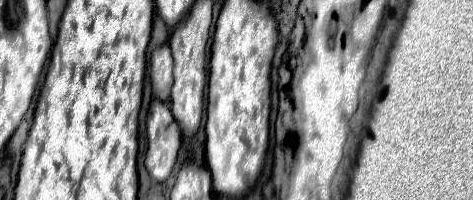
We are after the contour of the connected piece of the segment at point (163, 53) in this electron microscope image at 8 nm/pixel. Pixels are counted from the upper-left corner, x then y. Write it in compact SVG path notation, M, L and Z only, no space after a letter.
M168 43L160 45L152 51L150 81L152 81L154 97L160 101L168 101L170 89L172 89L172 53L170 53Z

